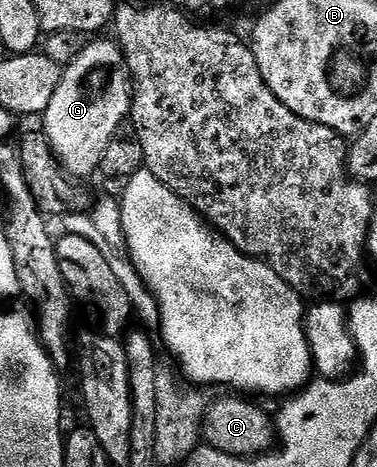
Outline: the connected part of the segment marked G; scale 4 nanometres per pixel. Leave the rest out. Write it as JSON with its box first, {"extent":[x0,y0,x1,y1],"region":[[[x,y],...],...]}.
{"extent":[42,38,131,180],"region":[[[104,38],[85,43],[82,53],[78,54],[74,62],[63,67],[58,89],[50,100],[50,106],[42,114],[42,131],[50,142],[51,149],[68,175],[78,180],[86,179],[84,177],[99,169],[109,142],[121,129],[123,120],[125,123],[126,117],[131,113],[131,76],[124,54],[113,39],[100,39]]]}

